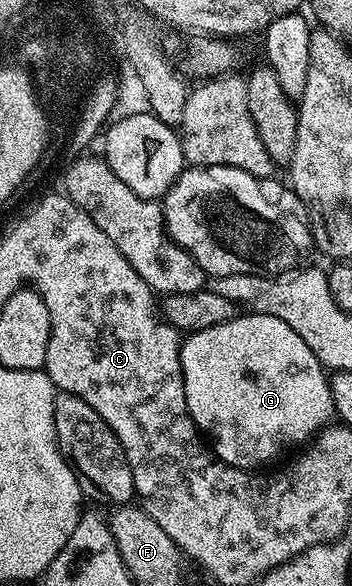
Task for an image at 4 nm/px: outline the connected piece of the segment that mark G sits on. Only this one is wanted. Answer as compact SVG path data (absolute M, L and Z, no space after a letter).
M243 312L225 324L188 333L182 339L179 355L188 414L205 435L211 451L225 464L239 470L263 468L282 450L314 439L335 414L331 384L324 366L317 356L313 356L309 344L305 344L305 340L285 324L285 320L277 320L277 316Z

